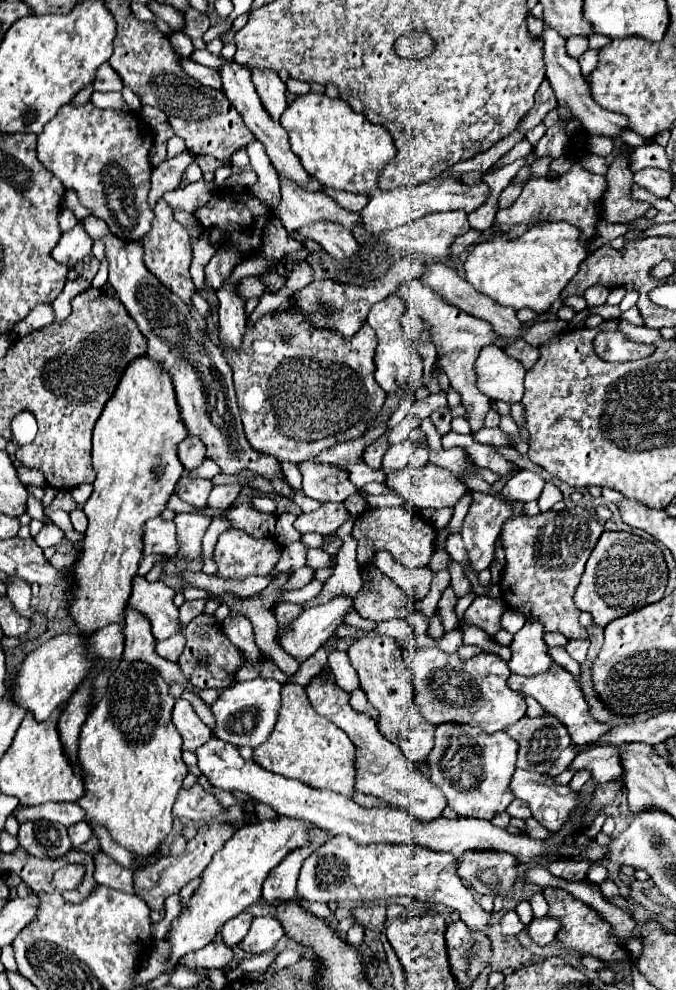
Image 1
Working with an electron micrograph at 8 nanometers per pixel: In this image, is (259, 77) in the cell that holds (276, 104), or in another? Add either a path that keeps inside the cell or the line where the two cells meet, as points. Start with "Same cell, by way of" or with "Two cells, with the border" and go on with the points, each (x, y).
Same cell, by way of (267, 98)

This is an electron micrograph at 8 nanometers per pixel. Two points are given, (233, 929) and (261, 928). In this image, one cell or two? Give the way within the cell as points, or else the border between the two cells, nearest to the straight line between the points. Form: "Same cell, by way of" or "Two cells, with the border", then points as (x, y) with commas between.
Two cells, with the border (236, 948), (236, 946), (246, 937), (246, 934), (248, 934), (248, 930), (250, 930), (250, 926), (252, 925), (252, 922), (255, 918)

